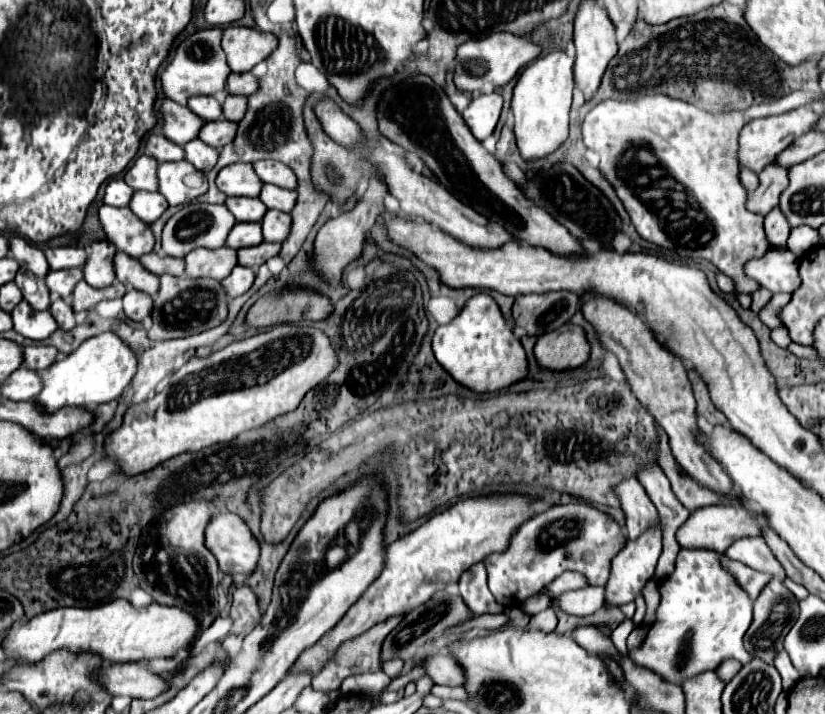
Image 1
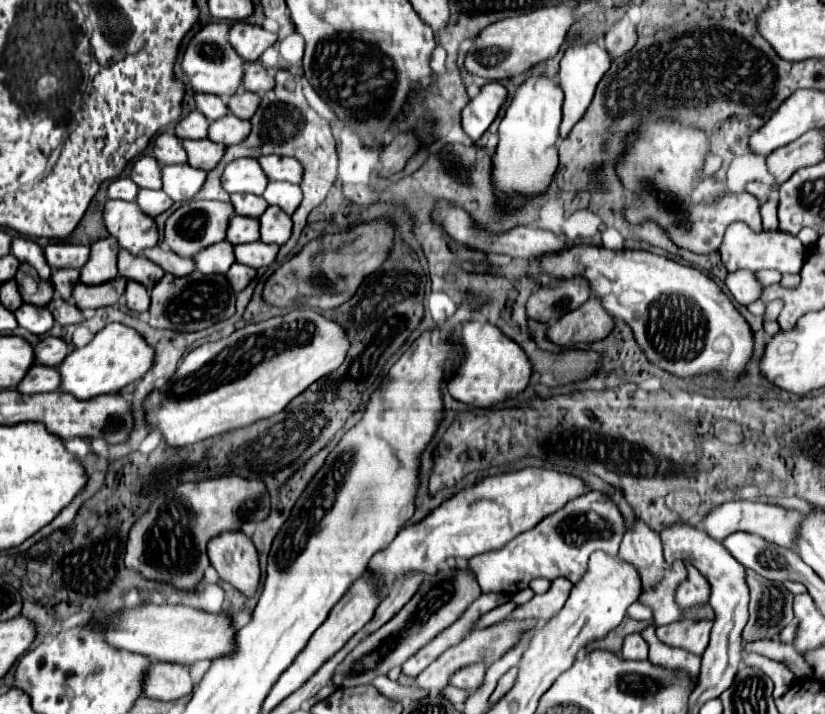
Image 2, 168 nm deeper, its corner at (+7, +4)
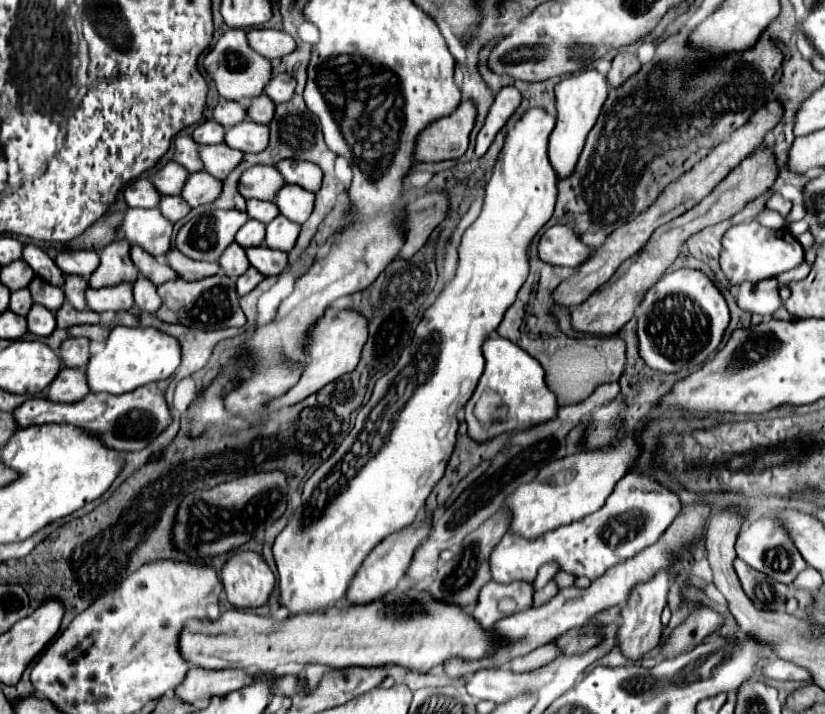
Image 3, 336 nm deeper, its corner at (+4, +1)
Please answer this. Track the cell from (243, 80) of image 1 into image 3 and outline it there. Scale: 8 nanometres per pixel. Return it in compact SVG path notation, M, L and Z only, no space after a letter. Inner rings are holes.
M285 72L273 74L271 80L269 80L269 84L265 86L265 94L267 94L275 104L291 100L293 90L295 90L295 80L293 80L289 74L285 74Z

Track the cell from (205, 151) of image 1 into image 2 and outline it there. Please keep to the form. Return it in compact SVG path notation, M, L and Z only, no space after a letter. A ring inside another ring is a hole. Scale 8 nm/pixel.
M198 139L198 141L184 141L184 149L188 153L188 163L192 167L212 171L224 157L226 145L214 143L210 139Z

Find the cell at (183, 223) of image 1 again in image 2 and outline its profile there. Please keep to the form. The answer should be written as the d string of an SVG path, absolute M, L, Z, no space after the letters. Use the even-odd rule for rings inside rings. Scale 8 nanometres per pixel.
M190 201L186 205L182 205L180 209L176 209L168 221L166 221L166 229L164 229L164 243L178 253L180 257L194 257L196 253L200 253L202 249L222 241L226 237L226 229L228 223L234 215L234 207L232 203L222 203L222 201Z

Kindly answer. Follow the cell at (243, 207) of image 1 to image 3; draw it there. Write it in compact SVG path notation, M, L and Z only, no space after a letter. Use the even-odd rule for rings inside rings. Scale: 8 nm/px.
M247 200L247 214L253 220L259 220L263 224L269 224L277 214L279 208L275 206L275 202L263 202L263 200Z

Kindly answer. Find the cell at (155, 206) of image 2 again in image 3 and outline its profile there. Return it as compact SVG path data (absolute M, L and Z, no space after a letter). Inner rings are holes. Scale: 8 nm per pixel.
M161 196L159 198L159 210L167 220L177 222L191 210L191 206L185 204L185 200L181 200L181 196Z

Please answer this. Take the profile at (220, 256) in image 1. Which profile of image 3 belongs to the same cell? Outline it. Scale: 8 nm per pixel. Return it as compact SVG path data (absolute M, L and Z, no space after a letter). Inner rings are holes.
M237 242L229 244L229 248L225 248L225 252L221 254L221 258L217 260L221 270L229 276L229 278L239 278L241 274L247 272L249 268L249 260L245 256L245 248L241 248Z

